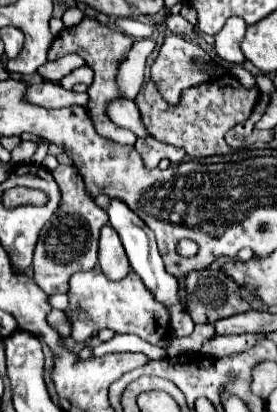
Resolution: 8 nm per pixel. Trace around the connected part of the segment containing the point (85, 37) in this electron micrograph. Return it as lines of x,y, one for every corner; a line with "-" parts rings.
83,17
83,21
77,25
77,27
71,27
71,29
63,29
51,49
49,49
49,61
55,61
63,55
69,55
69,53
77,53
79,57
85,59
85,63
95,71
95,81
93,85
87,89
87,95
89,95
89,101
85,105
85,111
87,115
91,117
93,121
93,127
95,131
105,137
105,139
111,139
115,143
121,143
121,145
133,145
135,143
135,135
127,129
121,129
117,127
109,117
107,117
107,107
111,101
115,99
123,99
119,87
117,87
117,73
119,73
119,65
127,59
127,53
131,51
133,47
133,39
121,31
115,31
115,29
109,29
107,25
101,25
95,17

